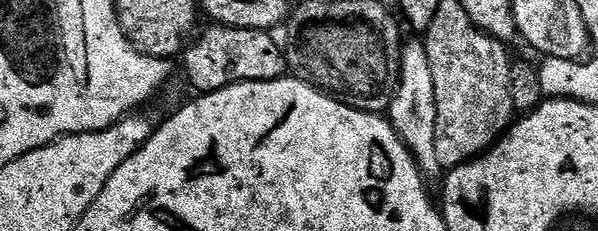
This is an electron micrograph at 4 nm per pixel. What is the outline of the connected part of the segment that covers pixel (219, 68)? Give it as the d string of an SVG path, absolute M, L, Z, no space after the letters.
M211 25L208 31L200 30L195 38L188 42L182 52L183 67L187 70L187 79L196 87L196 92L206 93L220 91L231 83L256 83L257 81L273 81L282 79L288 74L287 56L284 48L274 39L271 31L258 31L257 29L245 29L244 27L224 27Z

